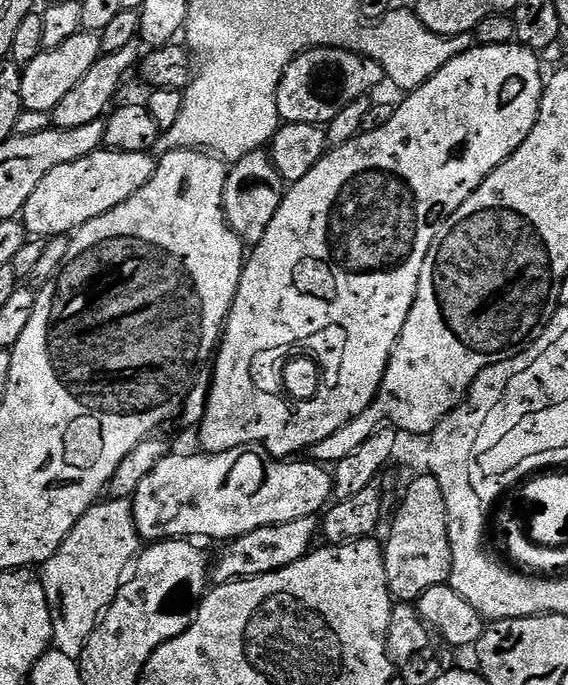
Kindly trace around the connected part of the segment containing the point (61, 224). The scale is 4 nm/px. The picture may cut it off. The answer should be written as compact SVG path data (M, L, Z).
M101 150L92 152L86 158L54 166L26 202L22 221L28 227L32 238L51 238L75 233L86 222L114 210L126 202L156 173L157 161L146 152L114 152Z

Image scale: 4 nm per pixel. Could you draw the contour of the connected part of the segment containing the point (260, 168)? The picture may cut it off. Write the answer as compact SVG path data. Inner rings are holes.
M261 150L246 154L228 168L228 177L224 187L224 216L228 225L238 234L245 245L254 246L266 234L266 226L270 226L274 214L278 214L278 206L284 200L286 182L278 174L271 155Z

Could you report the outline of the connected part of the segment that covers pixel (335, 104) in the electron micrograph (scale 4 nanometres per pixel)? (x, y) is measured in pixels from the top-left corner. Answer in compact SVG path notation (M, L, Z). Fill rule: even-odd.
M309 48L308 51L302 53L301 56L295 56L290 62L288 69L284 71L284 77L278 86L278 98L276 99L278 102L278 114L280 115L281 121L289 124L318 124L321 126L327 126L327 124L329 124L329 122L332 121L343 108L350 106L350 102L354 102L358 98L372 94L372 91L374 91L380 83L385 83L385 80L386 73L384 67L376 60L370 60L368 57L362 56L358 52L351 52L345 48Z

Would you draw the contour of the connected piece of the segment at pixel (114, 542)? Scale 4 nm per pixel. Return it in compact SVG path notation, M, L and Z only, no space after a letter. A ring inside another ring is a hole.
M108 498L93 504L89 512L82 514L74 530L70 530L58 550L43 564L41 572L44 573L38 576L52 611L52 643L55 651L79 661L90 634L105 610L111 606L116 591L141 548L142 537L136 531L128 500Z

